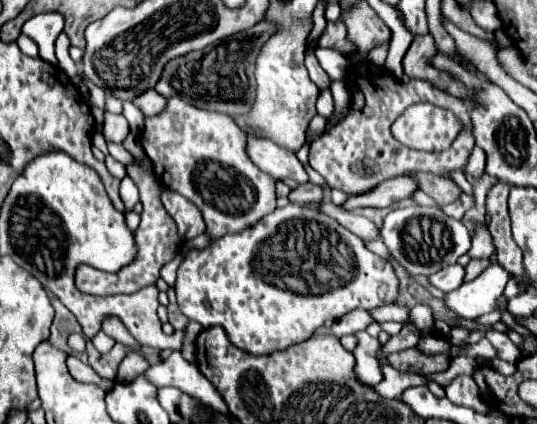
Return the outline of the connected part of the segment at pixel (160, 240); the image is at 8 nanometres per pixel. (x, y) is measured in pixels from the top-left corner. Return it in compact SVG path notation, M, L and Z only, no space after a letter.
M135 161L135 163L127 165L127 175L135 181L139 191L143 191L143 195L141 195L141 203L143 203L141 223L139 223L137 231L133 233L135 245L137 245L137 257L133 259L133 265L125 265L125 269L121 269L117 273L105 273L101 269L93 269L89 265L79 265L77 273L75 273L75 283L81 291L91 293L91 295L135 293L135 291L143 289L145 285L155 285L155 281L159 279L161 267L177 255L177 247L181 243L177 237L177 225L161 203L161 185L159 185L157 177L153 177L153 169Z

